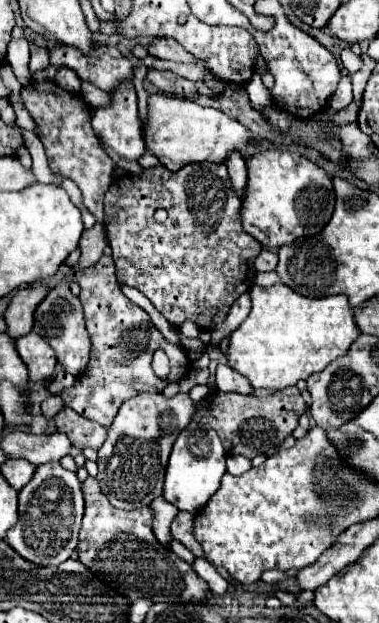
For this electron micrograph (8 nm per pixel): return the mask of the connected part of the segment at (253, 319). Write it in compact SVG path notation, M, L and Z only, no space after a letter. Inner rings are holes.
M253 284L253 308L229 340L229 366L241 372L253 388L283 390L297 380L321 372L331 360L347 354L349 346L361 336L353 308L345 294L327 298L307 298L285 284L269 288Z

